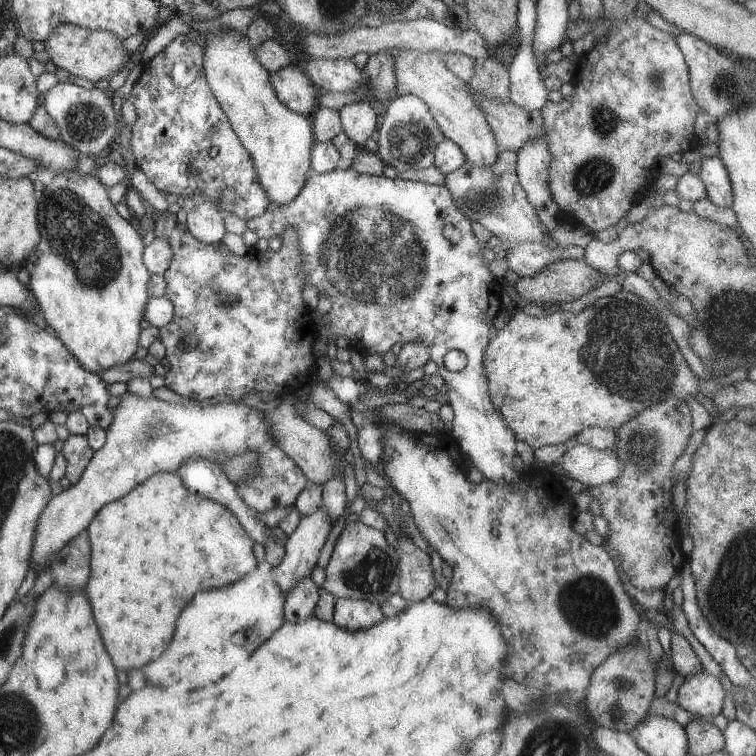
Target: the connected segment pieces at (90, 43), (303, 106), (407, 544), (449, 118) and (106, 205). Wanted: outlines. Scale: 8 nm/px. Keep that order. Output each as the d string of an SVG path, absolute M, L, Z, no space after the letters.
M70 23L56 26L44 44L50 60L57 68L64 68L73 76L86 78L93 83L118 74L130 55L130 52L124 48L122 40L114 33L90 30Z
M292 64L270 73L270 82L274 87L278 100L288 109L308 118L318 105L319 89L314 86L306 72L300 71Z
M405 533L397 541L395 550L400 564L399 595L410 604L422 602L437 587L430 556L418 548Z
M392 47L392 54L396 60L394 68L396 68L399 93L416 95L426 102L440 132L444 134L444 137L460 146L460 150L466 156L466 161L470 162L472 166L482 166L482 168L494 166L498 162L500 152L498 140L496 140L486 116L482 114L480 104L472 98L472 94L470 94L472 88L462 78L446 68L444 58L442 58L446 52L440 50L420 52L420 50Z
M77 170L64 171L57 173L52 181L45 186L42 196L38 204L38 220L40 223L40 232L42 236L38 246L27 256L24 261L26 270L30 273L29 288L38 302L38 307L49 326L54 328L58 338L63 342L64 346L76 356L76 360L88 370L88 372L94 372L96 374L102 374L104 370L108 370L114 366L120 366L120 364L127 363L134 358L136 350L138 350L138 338L140 338L140 332L142 332L142 326L140 322L144 318L144 310L146 310L146 304L148 304L149 296L147 291L148 280L150 280L150 272L148 268L144 266L144 260L142 260L144 252L144 244L142 243L142 235L130 224L129 220L124 219L116 211L115 206L108 199L108 187L103 185L98 177L94 177L94 174L81 173Z

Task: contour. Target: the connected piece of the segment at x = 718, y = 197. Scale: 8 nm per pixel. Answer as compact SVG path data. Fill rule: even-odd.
M719 156L703 158L702 169L699 173L700 180L705 184L706 197L720 210L731 209L734 202L734 190L728 169L724 166Z

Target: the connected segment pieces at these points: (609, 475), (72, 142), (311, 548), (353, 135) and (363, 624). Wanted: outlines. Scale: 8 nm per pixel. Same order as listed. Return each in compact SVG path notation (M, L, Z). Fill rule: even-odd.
M578 443L563 456L568 476L589 487L612 482L624 470L624 464L614 449L598 450Z
M59 83L47 91L43 104L48 116L56 122L60 130L58 139L64 144L93 158L114 148L121 123L114 111L112 96L106 92L95 87L90 90L73 83Z
M320 505L318 510L314 510L312 514L308 514L308 516L300 519L300 524L286 540L284 558L277 567L271 570L272 580L278 584L278 588L284 594L284 602L286 602L286 594L292 590L292 586L296 582L300 582L302 578L311 576L313 569L318 566L320 550L324 547L324 542L326 542L331 528L332 520L330 520L330 516L326 514L326 510Z
M368 101L348 103L339 110L343 133L361 149L378 128L374 106Z
M338 598L334 604L334 624L340 628L346 628L350 632L362 632L378 622L384 620L384 614L379 605L366 602L366 600L354 600L354 598Z

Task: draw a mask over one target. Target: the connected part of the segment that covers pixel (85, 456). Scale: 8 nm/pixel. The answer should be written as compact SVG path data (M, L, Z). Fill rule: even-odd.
M69 435L61 452L68 462L65 476L72 485L76 484L84 474L88 462L94 456L94 451L88 444L88 438L86 435Z

